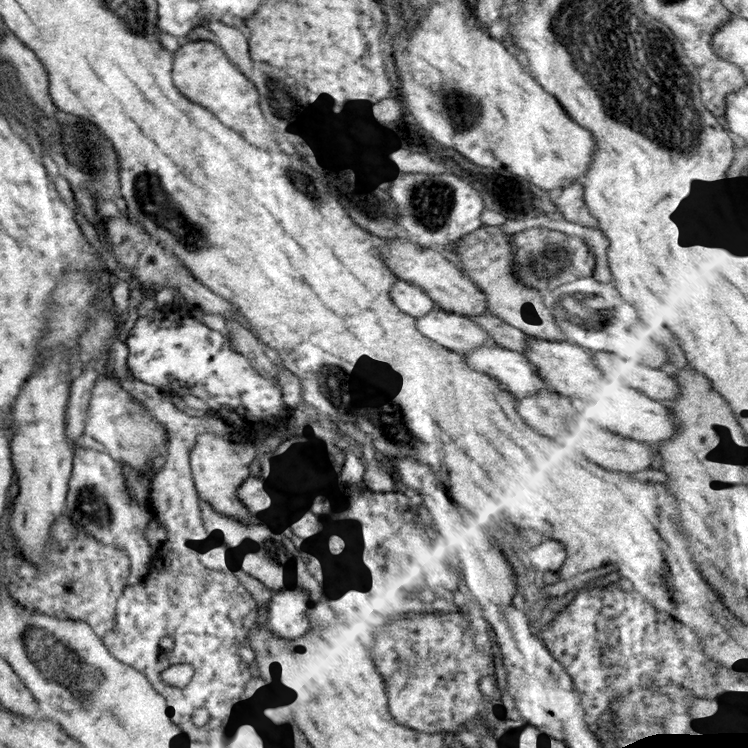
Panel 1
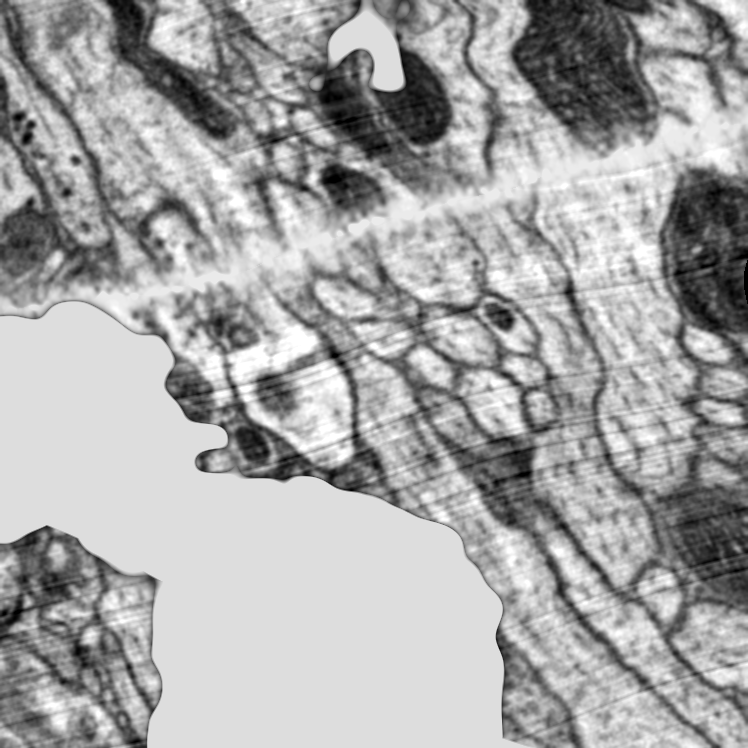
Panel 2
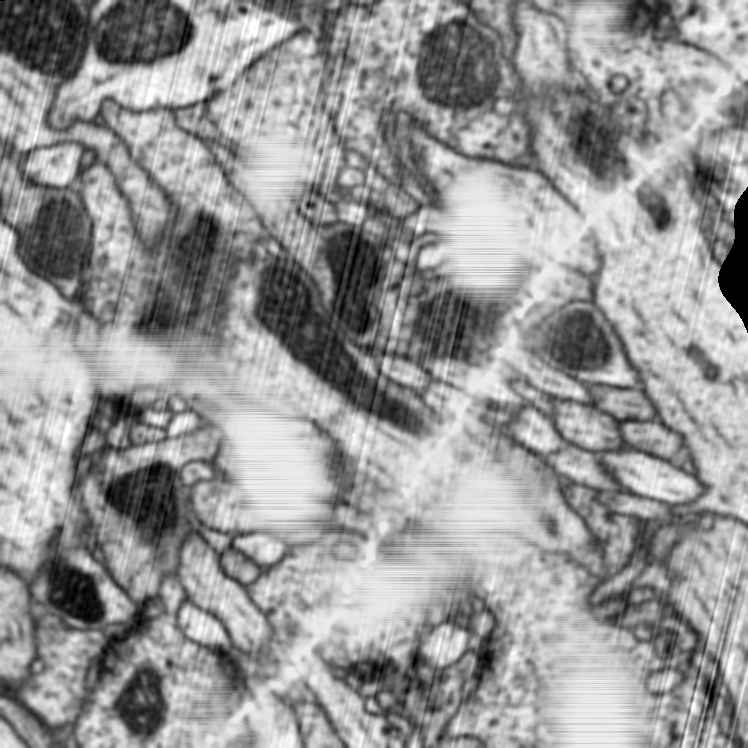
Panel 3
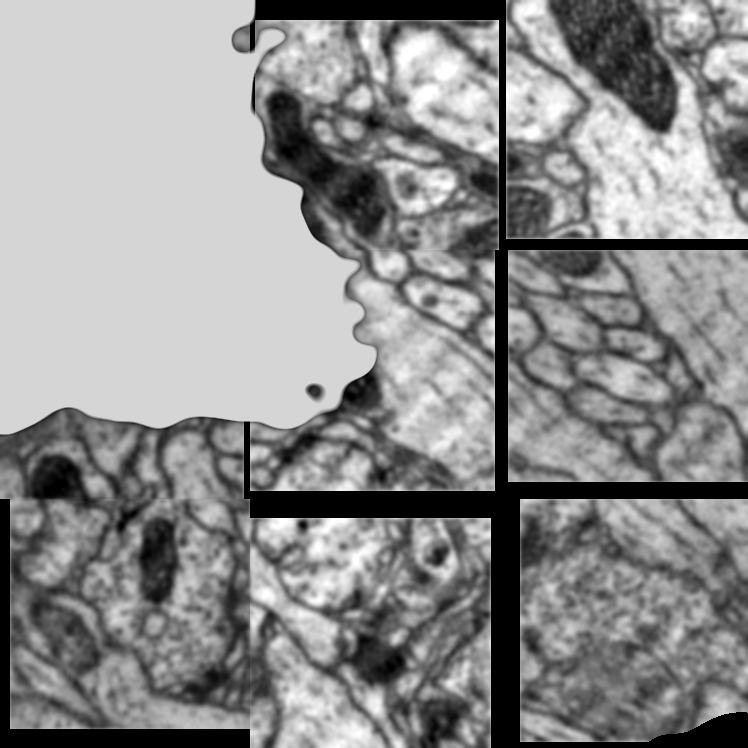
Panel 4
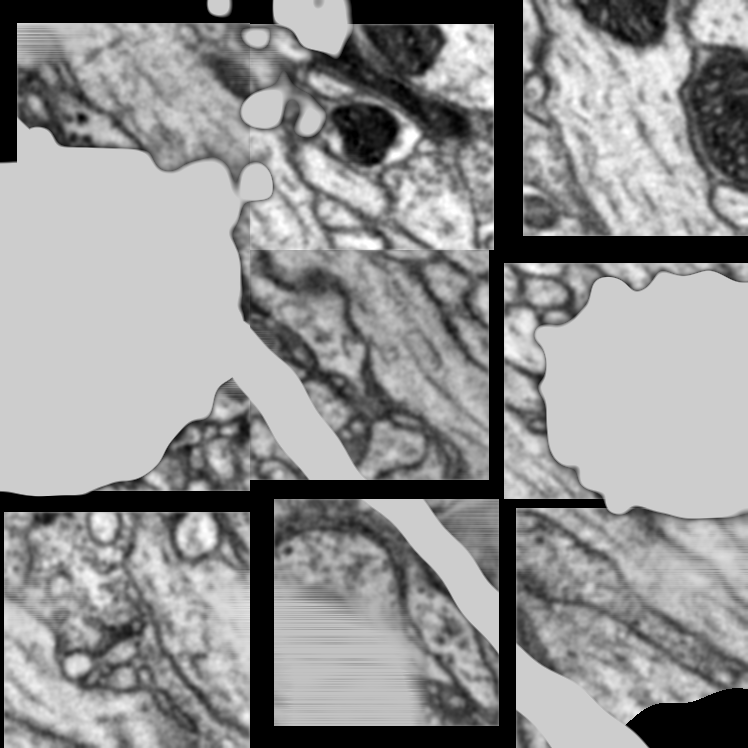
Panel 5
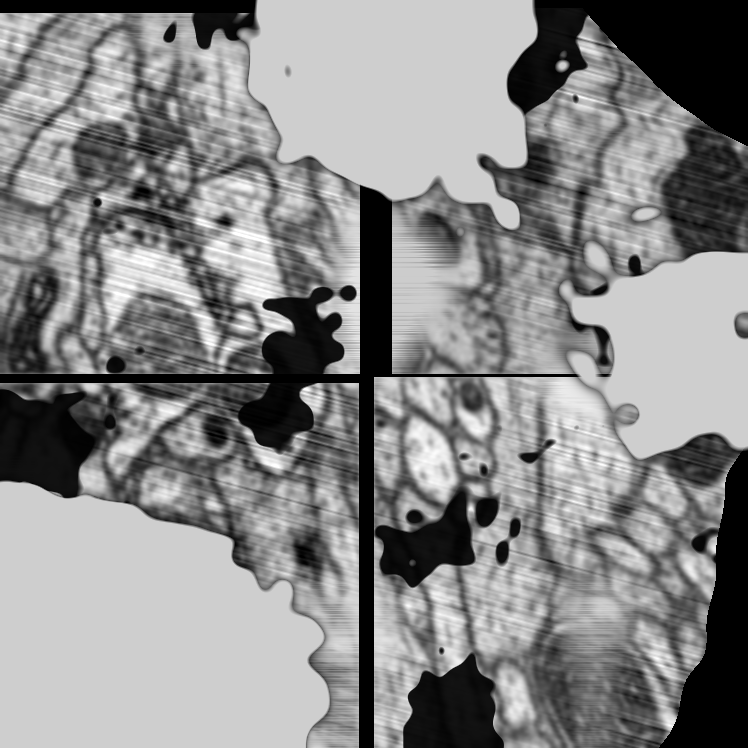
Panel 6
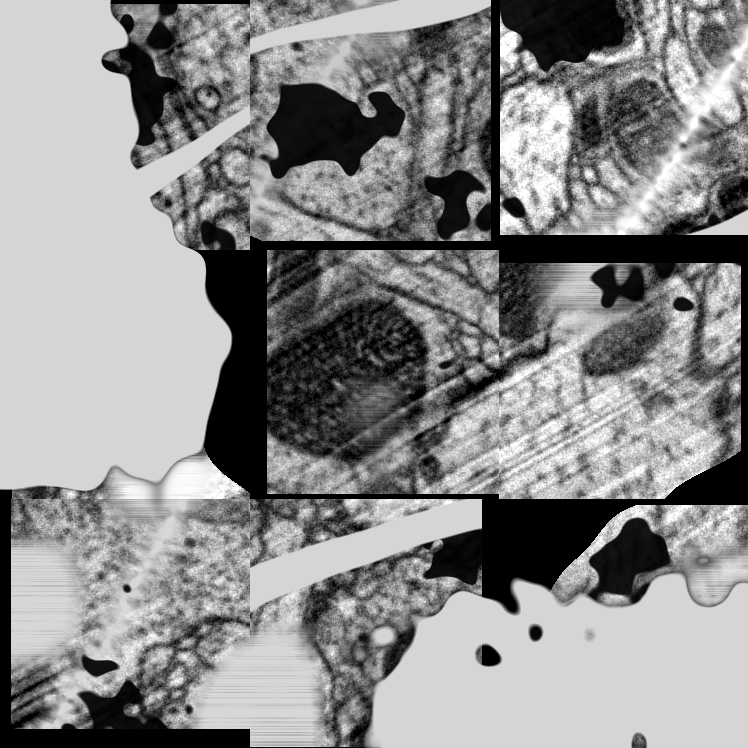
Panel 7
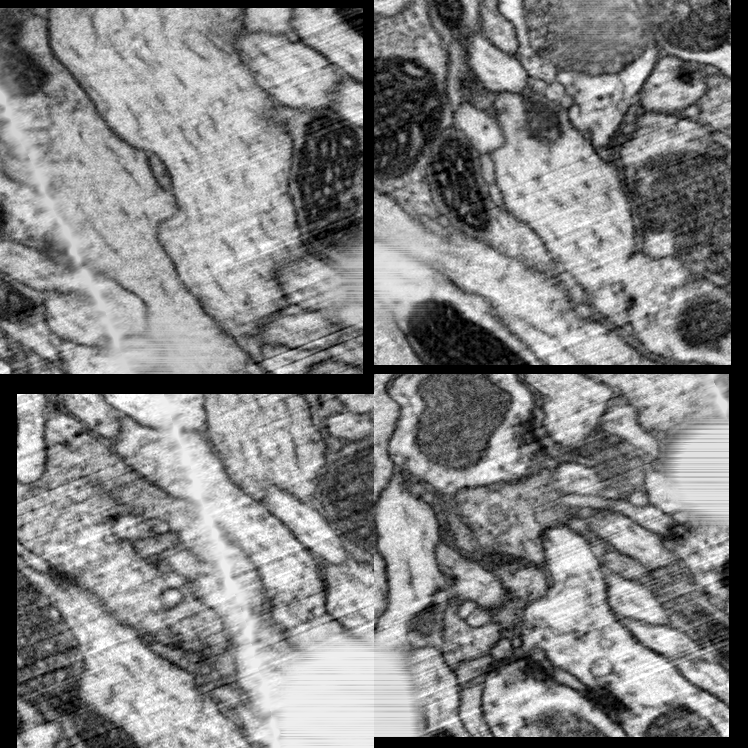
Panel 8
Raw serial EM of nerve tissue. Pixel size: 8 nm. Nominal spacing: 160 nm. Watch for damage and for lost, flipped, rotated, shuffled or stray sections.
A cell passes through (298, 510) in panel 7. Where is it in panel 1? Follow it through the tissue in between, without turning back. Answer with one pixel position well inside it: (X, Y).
(219, 466)

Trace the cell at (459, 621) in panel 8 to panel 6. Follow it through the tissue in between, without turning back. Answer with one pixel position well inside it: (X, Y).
(119, 196)

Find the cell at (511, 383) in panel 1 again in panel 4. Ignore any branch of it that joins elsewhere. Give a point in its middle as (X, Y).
(515, 328)

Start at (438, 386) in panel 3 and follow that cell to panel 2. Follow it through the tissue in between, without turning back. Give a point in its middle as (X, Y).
(349, 303)

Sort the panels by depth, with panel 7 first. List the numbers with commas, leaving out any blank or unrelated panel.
7, 3, 4, 1, 5, 2, 6, 8

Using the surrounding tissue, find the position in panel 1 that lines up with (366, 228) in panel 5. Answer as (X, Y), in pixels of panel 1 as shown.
(423, 301)

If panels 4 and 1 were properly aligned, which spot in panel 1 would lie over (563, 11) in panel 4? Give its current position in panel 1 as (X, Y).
(601, 61)

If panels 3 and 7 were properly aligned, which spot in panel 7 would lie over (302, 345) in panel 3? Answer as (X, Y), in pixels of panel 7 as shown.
(310, 263)

